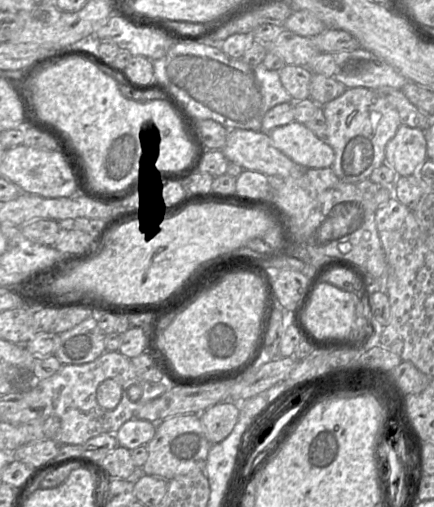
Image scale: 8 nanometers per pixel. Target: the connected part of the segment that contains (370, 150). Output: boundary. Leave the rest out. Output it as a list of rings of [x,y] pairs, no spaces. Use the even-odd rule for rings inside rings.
[[[365,87],[348,88],[341,96],[322,107],[326,118],[325,142],[335,153],[332,170],[340,180],[347,183],[357,184],[369,179],[371,173],[385,163],[385,147],[401,126],[396,108],[376,90]]]

